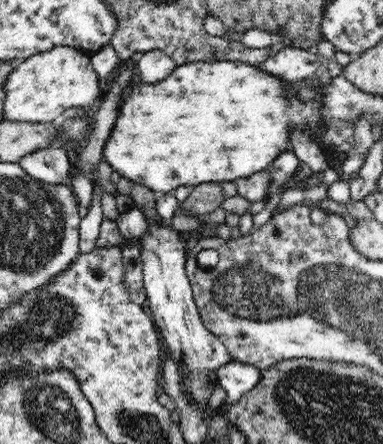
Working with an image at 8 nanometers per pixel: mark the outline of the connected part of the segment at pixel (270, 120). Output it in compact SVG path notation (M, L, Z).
M218 61L218 62L187 62L186 64L177 66L162 82L158 84L132 84L128 96L124 98L124 104L120 104L120 114L118 120L112 128L112 134L106 142L103 150L103 158L110 164L114 171L118 172L119 176L125 176L138 184L144 184L157 195L165 194L178 188L178 186L198 186L205 182L224 182L235 181L237 178L244 178L264 170L271 162L282 153L290 152L291 146L289 143L290 124L296 128L302 129L310 141L317 143L317 136L315 134L321 127L321 84L317 76L312 76L302 80L302 82L283 82L281 78L276 78L271 74L264 74L265 70L259 67L252 66L246 62L240 61Z

